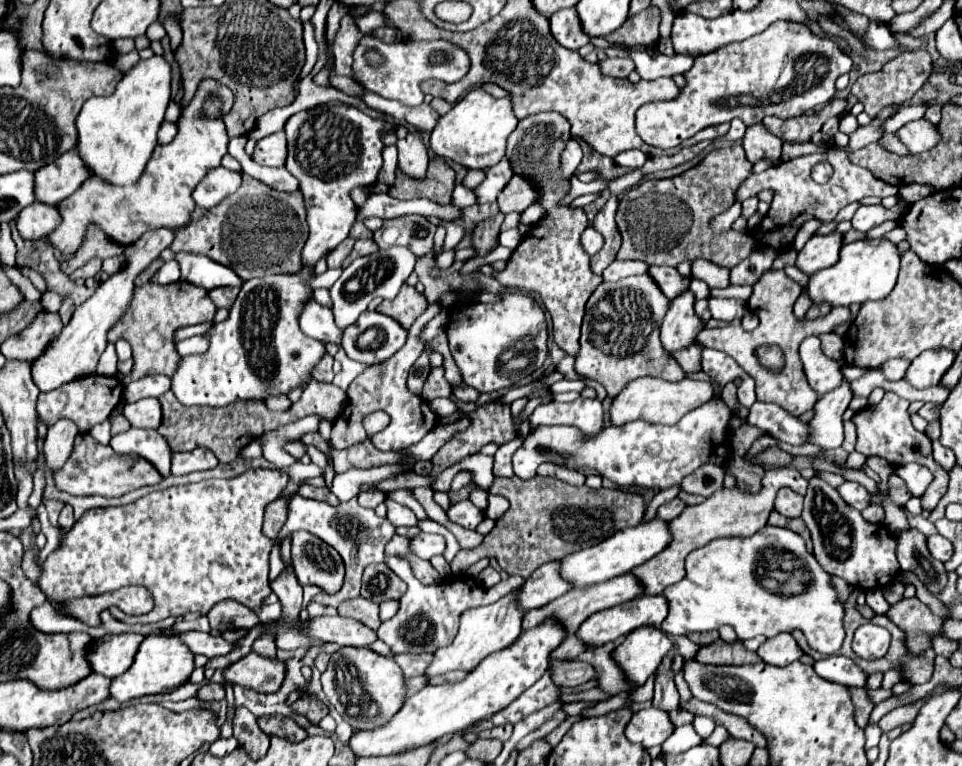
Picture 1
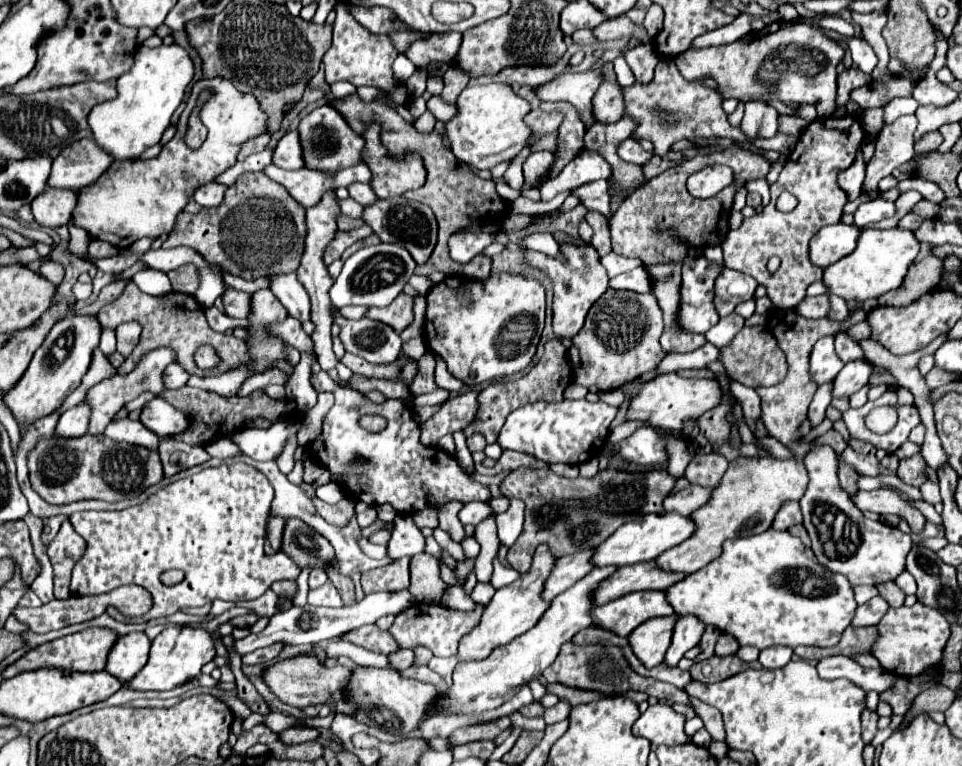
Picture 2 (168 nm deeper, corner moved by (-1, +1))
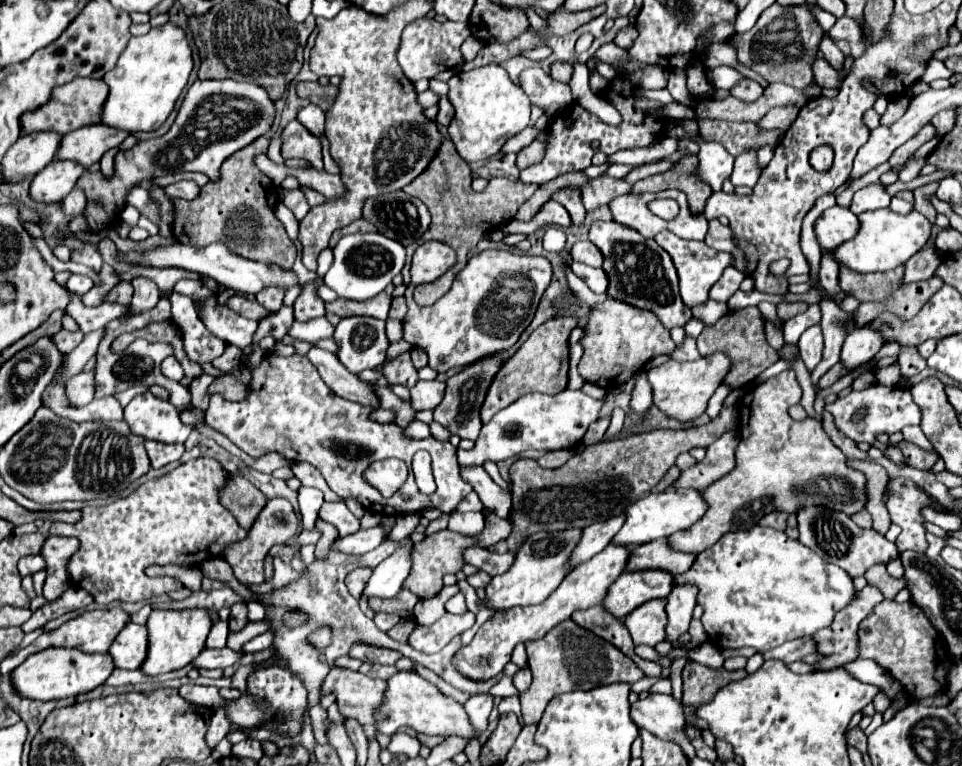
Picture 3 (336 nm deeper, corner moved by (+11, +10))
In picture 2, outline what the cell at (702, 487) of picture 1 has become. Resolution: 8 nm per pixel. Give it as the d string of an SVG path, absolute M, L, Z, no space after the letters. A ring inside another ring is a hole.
M694 455L692 461L686 467L684 477L694 483L694 485L704 485L704 487L718 487L724 471L728 467L728 461L718 455Z

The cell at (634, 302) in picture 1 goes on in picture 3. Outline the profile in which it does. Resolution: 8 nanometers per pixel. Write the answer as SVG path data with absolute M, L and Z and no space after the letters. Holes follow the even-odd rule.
M610 296L590 310L588 322L584 326L584 336L580 338L580 346L584 348L584 356L578 364L580 376L586 382L602 388L614 388L614 382L624 382L614 378L622 374L632 374L650 358L658 354L672 354L672 350L676 350L670 332L650 310L640 310L628 302L614 300Z

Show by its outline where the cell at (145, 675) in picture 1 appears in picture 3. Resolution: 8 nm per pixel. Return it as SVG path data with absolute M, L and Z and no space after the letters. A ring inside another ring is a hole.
M154 610L148 618L148 654L140 666L140 672L148 676L166 674L178 668L184 668L204 650L204 640L212 628L210 616L206 610Z

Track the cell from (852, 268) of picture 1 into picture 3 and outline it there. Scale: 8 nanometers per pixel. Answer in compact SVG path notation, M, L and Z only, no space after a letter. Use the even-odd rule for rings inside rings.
M880 208L874 212L864 212L858 216L860 230L858 234L832 250L832 256L840 266L850 268L852 272L868 274L868 272L886 272L896 268L900 262L906 262L912 254L916 254L926 240L930 238L930 222L920 212L910 212L906 216L892 212L890 208Z

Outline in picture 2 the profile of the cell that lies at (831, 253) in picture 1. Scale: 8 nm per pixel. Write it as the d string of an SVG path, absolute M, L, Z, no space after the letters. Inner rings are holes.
M836 223L836 225L826 225L818 231L818 235L812 237L810 243L810 259L812 263L822 263L818 267L828 267L836 263L838 259L846 257L848 253L854 251L856 241L860 235L860 227L856 225L846 225L846 223Z

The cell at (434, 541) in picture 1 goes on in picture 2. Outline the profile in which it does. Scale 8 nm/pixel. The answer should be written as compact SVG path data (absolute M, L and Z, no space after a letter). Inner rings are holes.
M396 515L396 519L392 521L392 537L388 541L388 557L390 559L400 559L400 557L414 557L418 553L424 551L424 535L422 531L416 527L412 517L406 515Z

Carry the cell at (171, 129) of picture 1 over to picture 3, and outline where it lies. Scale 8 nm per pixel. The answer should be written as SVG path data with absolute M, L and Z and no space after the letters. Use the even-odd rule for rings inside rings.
M112 148L108 150L100 160L100 170L106 177L112 176L114 173L114 157L115 154L119 151L119 148Z

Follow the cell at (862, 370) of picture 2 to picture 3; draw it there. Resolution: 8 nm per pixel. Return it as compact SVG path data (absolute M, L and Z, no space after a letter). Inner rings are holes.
M868 326L856 328L844 340L840 362L846 370L854 370L854 368L866 364L868 360L872 360L874 354L882 348L882 344L884 344L882 336L876 330L872 330Z

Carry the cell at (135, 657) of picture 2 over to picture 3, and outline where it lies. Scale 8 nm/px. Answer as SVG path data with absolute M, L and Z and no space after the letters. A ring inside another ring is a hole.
M128 622L122 628L122 632L114 638L108 654L112 656L116 668L136 670L146 658L146 646L148 646L146 626Z

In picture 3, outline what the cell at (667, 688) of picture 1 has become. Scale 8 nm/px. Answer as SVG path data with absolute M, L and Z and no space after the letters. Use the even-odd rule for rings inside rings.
M692 584L676 586L670 596L666 598L666 614L668 614L668 626L666 626L666 640L672 642L672 638L680 638L684 630L690 628L692 622L692 610L696 606L696 588Z

